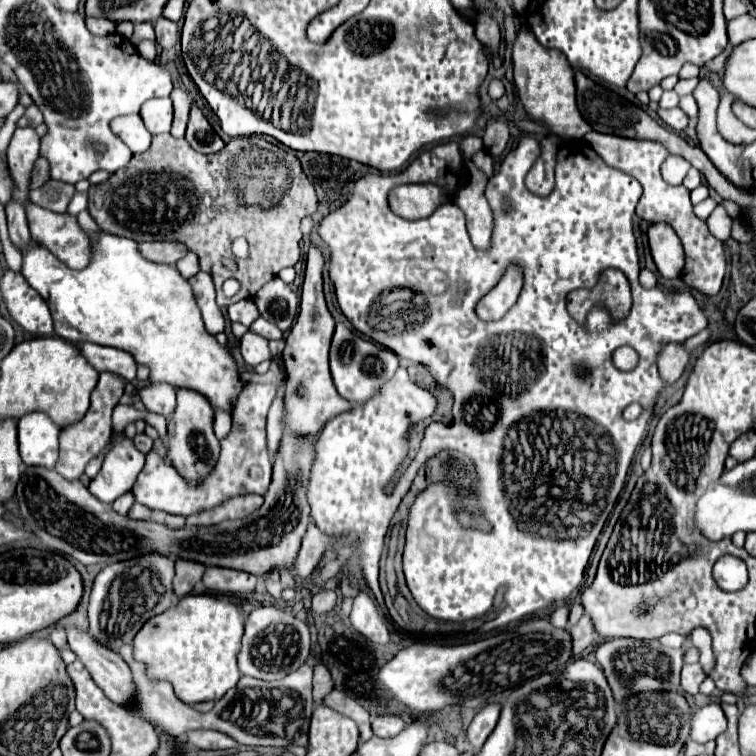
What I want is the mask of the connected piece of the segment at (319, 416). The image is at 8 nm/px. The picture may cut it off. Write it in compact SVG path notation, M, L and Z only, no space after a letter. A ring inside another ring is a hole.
M319 248L309 250L305 282L301 294L301 312L295 326L289 330L283 350L283 362L287 370L287 392L285 392L285 430L313 436L323 430L331 416L339 416L351 408L351 404L339 396L329 372L329 344L333 336L333 316L325 306L323 296L323 254Z

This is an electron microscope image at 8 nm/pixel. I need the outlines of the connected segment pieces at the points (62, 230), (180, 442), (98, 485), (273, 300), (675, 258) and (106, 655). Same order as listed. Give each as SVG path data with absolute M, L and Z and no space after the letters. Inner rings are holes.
M27 200L27 204L25 204L25 212L27 212L31 238L37 246L47 248L51 254L55 254L55 258L59 258L63 264L67 264L73 270L83 270L91 262L91 242L89 242L87 234L81 230L81 226L77 224L75 216L45 210L37 204L33 204L31 200Z
M179 388L177 390L177 408L167 424L169 432L169 458L175 464L177 472L187 480L189 486L197 486L217 464L219 458L219 440L213 434L213 408L201 394L193 390Z
M123 438L121 442L113 444L111 452L103 460L103 468L91 480L89 490L99 500L111 504L133 488L143 466L145 466L145 454L133 446L131 438Z
M277 276L255 294L255 304L259 308L259 314L279 326L283 332L291 328L299 310L297 294Z
M651 224L647 236L651 256L659 274L665 280L678 278L685 264L685 255L675 230L671 230L671 226L667 224Z
M67 628L69 648L83 662L95 684L105 692L109 700L119 706L135 704L135 682L131 678L131 670L127 662L113 650L105 650L87 634L87 630Z

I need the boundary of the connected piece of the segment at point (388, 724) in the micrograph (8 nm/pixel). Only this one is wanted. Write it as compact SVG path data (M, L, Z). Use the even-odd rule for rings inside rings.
M377 716L373 720L373 732L379 738L397 736L405 728L405 722L399 716Z

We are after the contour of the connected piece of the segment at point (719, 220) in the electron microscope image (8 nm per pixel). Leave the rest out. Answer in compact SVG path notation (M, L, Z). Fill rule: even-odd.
M717 206L713 210L713 214L707 218L707 226L709 232L719 238L721 242L727 242L731 238L731 226L733 226L733 218L725 212L723 206Z

